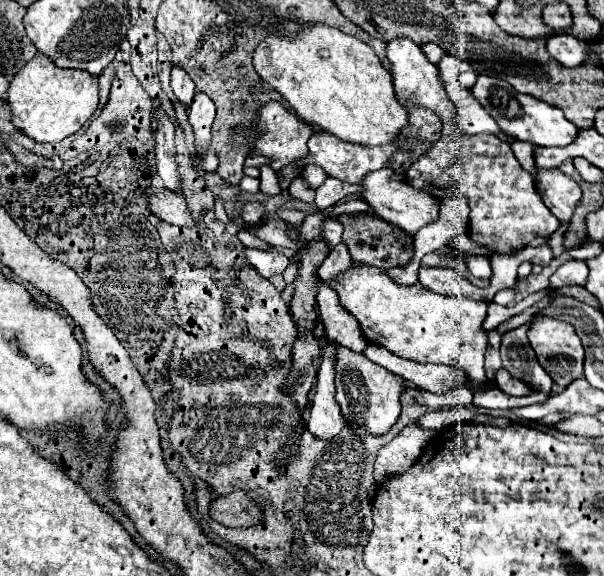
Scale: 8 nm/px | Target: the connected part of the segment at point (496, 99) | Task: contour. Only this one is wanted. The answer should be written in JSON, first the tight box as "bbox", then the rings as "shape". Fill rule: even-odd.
{"bbox":[472,74,578,148],"shape":[[[478,74],[478,82],[472,92],[476,100],[480,100],[480,104],[496,118],[496,124],[506,136],[530,142],[534,146],[560,146],[560,148],[568,146],[576,138],[578,128],[564,116],[560,108],[550,106],[542,100],[536,100],[528,94],[516,92],[506,80]]]}

